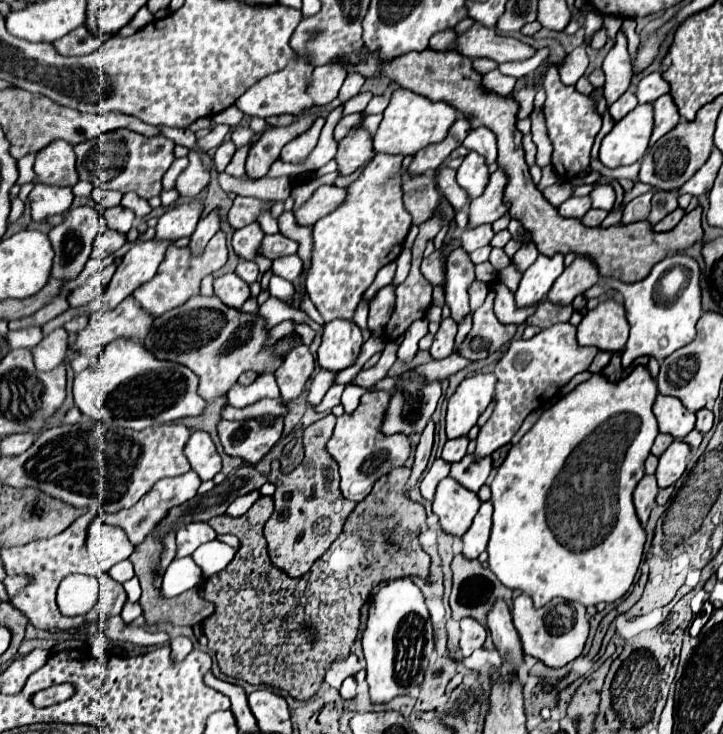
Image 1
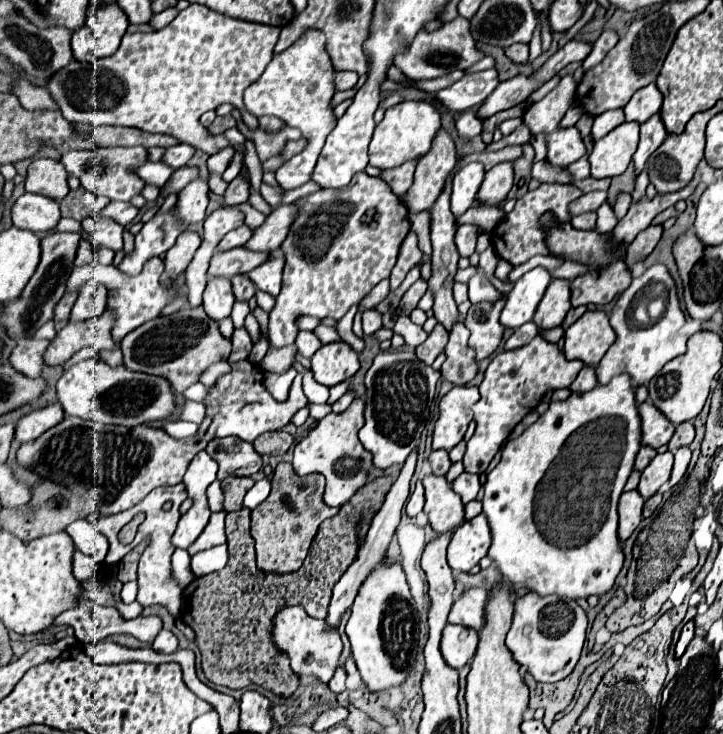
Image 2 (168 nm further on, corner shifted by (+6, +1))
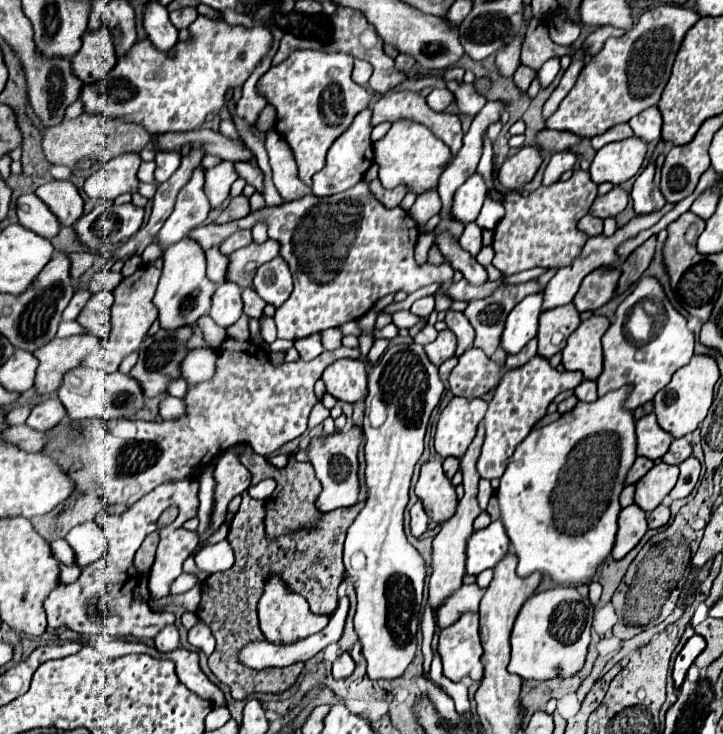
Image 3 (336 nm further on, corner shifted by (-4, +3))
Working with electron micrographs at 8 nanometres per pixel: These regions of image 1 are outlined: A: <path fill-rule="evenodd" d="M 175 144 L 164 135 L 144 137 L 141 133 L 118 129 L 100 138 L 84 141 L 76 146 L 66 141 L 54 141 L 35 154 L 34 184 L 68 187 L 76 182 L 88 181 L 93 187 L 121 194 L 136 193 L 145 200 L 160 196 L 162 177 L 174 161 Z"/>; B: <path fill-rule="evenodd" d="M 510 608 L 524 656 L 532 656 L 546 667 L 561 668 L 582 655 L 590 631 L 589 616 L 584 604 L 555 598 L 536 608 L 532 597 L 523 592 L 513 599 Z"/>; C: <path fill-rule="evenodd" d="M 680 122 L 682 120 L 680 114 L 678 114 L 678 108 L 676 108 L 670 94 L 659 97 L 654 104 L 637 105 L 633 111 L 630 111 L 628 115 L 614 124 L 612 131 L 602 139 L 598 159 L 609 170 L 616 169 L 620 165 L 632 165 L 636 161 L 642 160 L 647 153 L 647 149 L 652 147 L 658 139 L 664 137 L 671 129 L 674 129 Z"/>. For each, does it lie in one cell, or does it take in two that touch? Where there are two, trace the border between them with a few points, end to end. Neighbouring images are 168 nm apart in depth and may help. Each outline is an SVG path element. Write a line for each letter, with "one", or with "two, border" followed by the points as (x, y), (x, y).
A: two, border (73, 146), (75, 168), (79, 179)
B: one
C: two, border (653, 104), (653, 125), (648, 141), (649, 146)

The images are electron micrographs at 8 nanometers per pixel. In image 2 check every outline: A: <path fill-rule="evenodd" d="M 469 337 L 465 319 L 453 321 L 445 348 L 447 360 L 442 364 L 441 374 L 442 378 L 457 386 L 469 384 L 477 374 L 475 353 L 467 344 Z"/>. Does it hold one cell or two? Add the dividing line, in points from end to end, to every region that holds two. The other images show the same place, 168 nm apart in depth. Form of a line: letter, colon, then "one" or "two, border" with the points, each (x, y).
A: one

